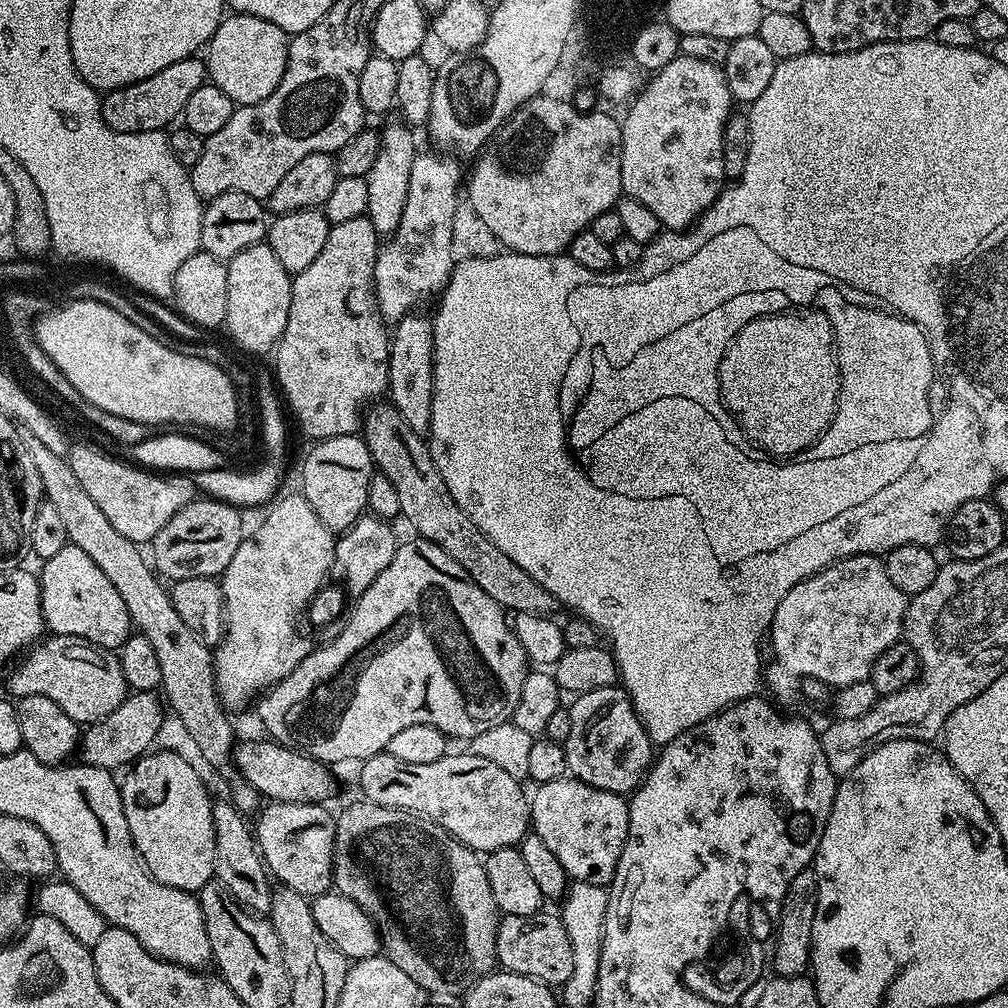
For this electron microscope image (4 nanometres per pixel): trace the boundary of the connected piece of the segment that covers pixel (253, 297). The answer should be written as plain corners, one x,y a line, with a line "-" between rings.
267,242
234,254
234,258
227,261
227,266
226,329
238,347
248,352
271,353
286,330
286,318
290,318
292,276
282,266
282,262
278,262

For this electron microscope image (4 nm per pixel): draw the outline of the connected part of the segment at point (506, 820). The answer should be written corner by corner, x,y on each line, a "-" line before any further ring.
385,750
363,761
359,768
360,788
367,803
417,812
442,826
477,854
515,848
529,835
530,800
520,789
521,781
487,758
449,754
438,758
438,762
418,766
402,762

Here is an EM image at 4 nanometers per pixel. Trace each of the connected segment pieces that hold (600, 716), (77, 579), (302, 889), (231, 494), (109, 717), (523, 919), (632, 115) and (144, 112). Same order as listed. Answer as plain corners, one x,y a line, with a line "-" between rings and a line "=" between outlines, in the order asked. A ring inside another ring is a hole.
611,686
590,690
573,700
568,708
570,738
563,744
569,773
598,790
628,794
639,788
653,763
654,745
627,692
=
67,544
54,558
43,561
39,569
40,593
44,623
49,633
76,636
98,648
119,650
134,632
132,619
122,602
122,594
114,590
114,582
94,566
93,560
78,546
=
272,802
267,806
261,807
255,817
254,835
269,873
275,879
277,876
283,887
309,898
329,891
333,887
332,851
336,849
333,813
328,813
324,804
=
271,369
256,372
254,376
255,391
257,393
258,420
263,445
269,446
270,454
256,469
240,472
238,468
222,467
218,470
200,471
191,475
192,484
197,491
211,499
225,501
239,508
267,505
277,494
286,476
286,424
284,422
284,404
-
284,415
284,416
283,416
-
234,469
234,470
230,470
=
155,691
137,692
125,696
122,706
114,714
106,714
98,722
83,729
82,739
78,745
78,756
83,763
90,766
102,766
109,770
123,769
140,759
153,747
156,735
164,724
166,704
=
541,910
525,916
501,915
496,935
496,958
505,972
522,974
549,986
562,986
574,974
570,934
555,911
=
675,56
662,70
658,70
651,77
648,85
641,87
637,91
634,99
627,105
628,113
622,116
620,133
622,134
622,154
620,155
620,165
622,166
622,192
624,196
634,198
642,202
642,206
647,206
656,215
658,222
668,230
687,230
703,216
705,210
710,208
714,201
718,199
722,189
726,184
724,175
724,155
722,154
722,138
724,137
724,123
734,111
734,101
730,90
726,86
726,78
721,65
702,62
702,58
690,58
689,56
=
199,55
187,56
182,62
174,62
174,66
166,66
166,70
158,70
158,74
150,74
150,78
107,93
101,99
100,113
106,126
119,132
159,132
167,129
175,116
177,119
183,113
190,94
205,83
205,61

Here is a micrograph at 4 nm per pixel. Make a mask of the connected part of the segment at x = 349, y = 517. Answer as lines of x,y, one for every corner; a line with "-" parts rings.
356,434
317,440
309,448
312,449
300,468
299,491
332,533
345,532
359,516
365,515
368,507
370,478
374,471
370,450

